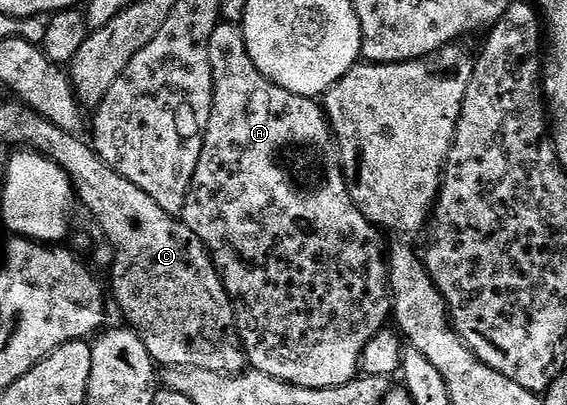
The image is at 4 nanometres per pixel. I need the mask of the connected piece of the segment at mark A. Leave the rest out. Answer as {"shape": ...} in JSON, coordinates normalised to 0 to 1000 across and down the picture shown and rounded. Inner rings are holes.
{"shape":[[[388,54],[381,74],[374,74],[374,94],[367,104],[367,143],[374,153],[377,185],[374,281],[367,291],[353,400],[346,410],[346,430],[339,440],[335,477],[317,541],[332,558],[332,568],[339,568],[339,578],[346,578],[346,588],[356,593],[379,662],[384,664],[392,701],[413,751],[413,802],[420,807],[420,837],[427,844],[427,864],[434,874],[439,906],[515,953],[607,953],[633,926],[642,854],[649,854],[649,844],[656,844],[656,835],[663,835],[663,825],[683,807],[691,780],[684,632],[677,612],[674,622],[668,565],[654,553],[649,538],[642,538],[642,528],[635,528],[635,519],[621,499],[593,373],[593,348],[582,323],[582,299],[575,294],[570,259],[549,240],[515,232],[466,193],[466,183],[451,173],[434,121],[427,72],[418,59]]]}

